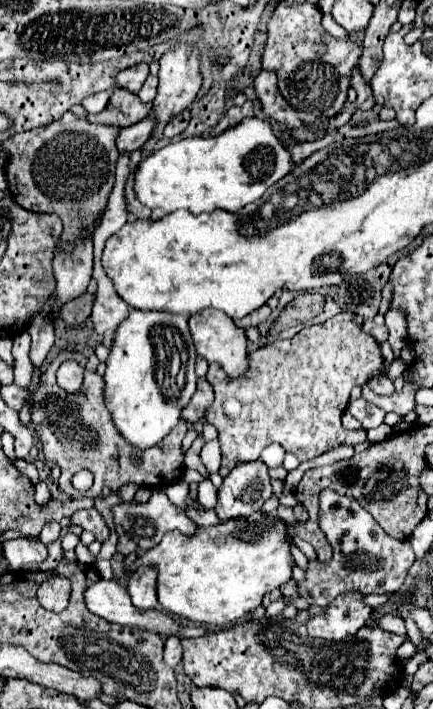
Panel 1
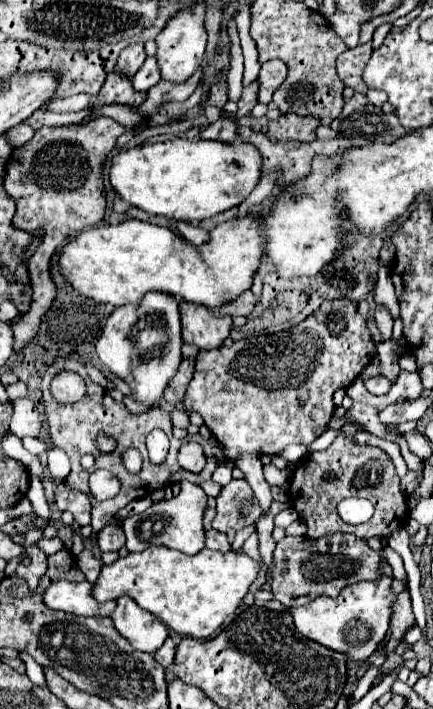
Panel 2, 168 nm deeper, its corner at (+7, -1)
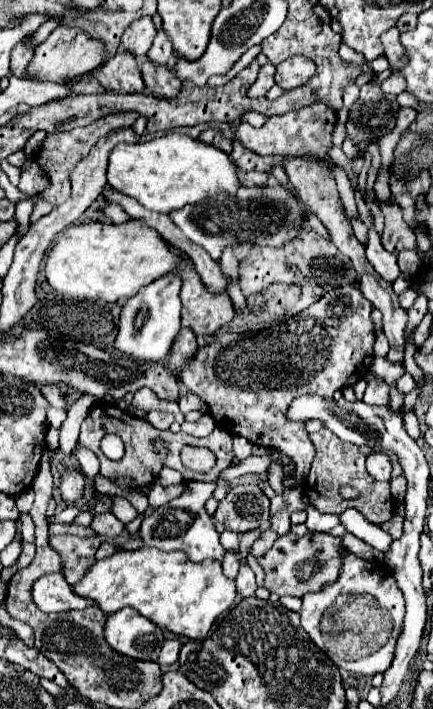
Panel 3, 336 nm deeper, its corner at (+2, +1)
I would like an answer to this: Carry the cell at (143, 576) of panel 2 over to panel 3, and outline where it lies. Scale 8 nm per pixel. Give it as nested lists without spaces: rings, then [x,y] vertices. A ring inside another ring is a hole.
[[[142,547],[96,561],[86,577],[74,585],[74,593],[94,599],[104,613],[132,607],[158,627],[200,641],[208,635],[218,615],[234,607],[236,583],[222,573],[218,561],[192,563],[182,551],[160,553],[156,547]]]

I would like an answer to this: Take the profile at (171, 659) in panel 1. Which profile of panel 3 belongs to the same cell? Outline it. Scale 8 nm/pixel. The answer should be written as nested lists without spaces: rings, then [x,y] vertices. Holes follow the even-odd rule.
[[[168,639],[164,643],[164,647],[162,647],[162,653],[158,657],[158,663],[160,665],[172,665],[172,663],[176,663],[178,653],[180,653],[180,647],[182,647],[182,643],[178,639]]]

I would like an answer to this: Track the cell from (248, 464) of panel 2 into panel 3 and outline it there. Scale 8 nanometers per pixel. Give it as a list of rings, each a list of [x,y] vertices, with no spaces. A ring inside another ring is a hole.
[[[234,437],[234,453],[238,461],[244,461],[252,455],[252,445],[244,437]]]

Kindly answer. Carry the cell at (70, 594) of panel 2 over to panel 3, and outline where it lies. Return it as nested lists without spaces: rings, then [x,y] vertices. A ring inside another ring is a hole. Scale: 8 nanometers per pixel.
[[[50,573],[40,577],[32,587],[32,597],[34,603],[46,613],[74,611],[94,605],[94,601],[86,601],[84,597],[78,597],[62,573]]]

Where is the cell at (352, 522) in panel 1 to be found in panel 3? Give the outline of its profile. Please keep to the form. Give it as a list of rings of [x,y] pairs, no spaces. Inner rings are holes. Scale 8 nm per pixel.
[[[290,531],[278,537],[272,549],[262,559],[258,559],[258,563],[266,571],[264,587],[280,597],[304,597],[306,593],[318,591],[322,589],[322,585],[330,585],[338,579],[338,573],[342,569],[342,551],[346,553],[342,539],[330,533],[306,533],[304,537],[298,537]]]

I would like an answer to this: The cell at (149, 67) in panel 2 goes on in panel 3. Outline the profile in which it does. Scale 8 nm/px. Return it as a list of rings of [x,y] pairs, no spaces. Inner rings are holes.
[[[160,31],[156,35],[156,39],[154,39],[154,45],[148,51],[148,59],[152,63],[156,63],[156,65],[168,65],[168,61],[170,61],[172,55],[174,55],[174,49],[172,49],[168,37],[164,35],[164,31]]]

